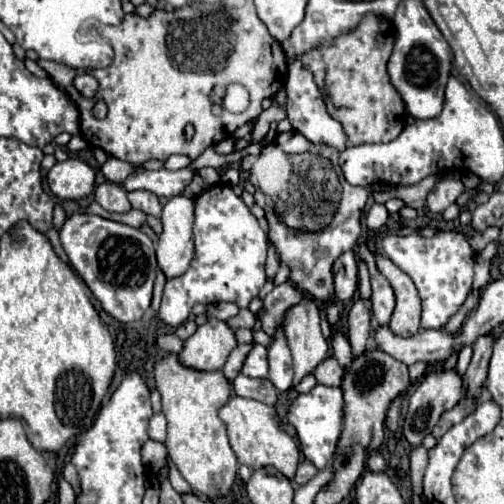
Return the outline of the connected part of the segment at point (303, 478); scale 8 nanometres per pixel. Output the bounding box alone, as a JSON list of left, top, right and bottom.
[295,462,317,486]

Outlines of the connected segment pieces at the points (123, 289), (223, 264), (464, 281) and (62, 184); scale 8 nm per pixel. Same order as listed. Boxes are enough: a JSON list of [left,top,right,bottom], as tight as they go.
[[59,214,157,324],[159,186,267,326],[383,232,475,328],[47,158,95,200]]

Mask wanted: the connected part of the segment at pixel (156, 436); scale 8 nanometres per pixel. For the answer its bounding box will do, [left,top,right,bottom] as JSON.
[147,414,165,442]

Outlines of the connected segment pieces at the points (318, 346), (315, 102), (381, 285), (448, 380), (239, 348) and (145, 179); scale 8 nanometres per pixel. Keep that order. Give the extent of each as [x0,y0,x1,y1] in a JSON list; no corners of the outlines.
[[283,298,329,386],[285,60,347,152],[357,244,395,326],[403,370,465,446],[221,344,253,382],[123,168,195,196]]

